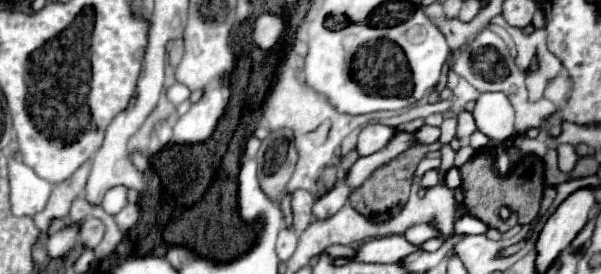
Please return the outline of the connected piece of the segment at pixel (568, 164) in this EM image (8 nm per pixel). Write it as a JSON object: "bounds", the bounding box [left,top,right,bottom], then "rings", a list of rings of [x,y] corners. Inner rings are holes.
{"bounds":[557,145,577,173],"rings":[[[559,145],[557,147],[557,155],[559,155],[559,169],[563,173],[571,173],[575,163],[577,163],[577,153],[575,153],[575,147],[573,145]]]}

